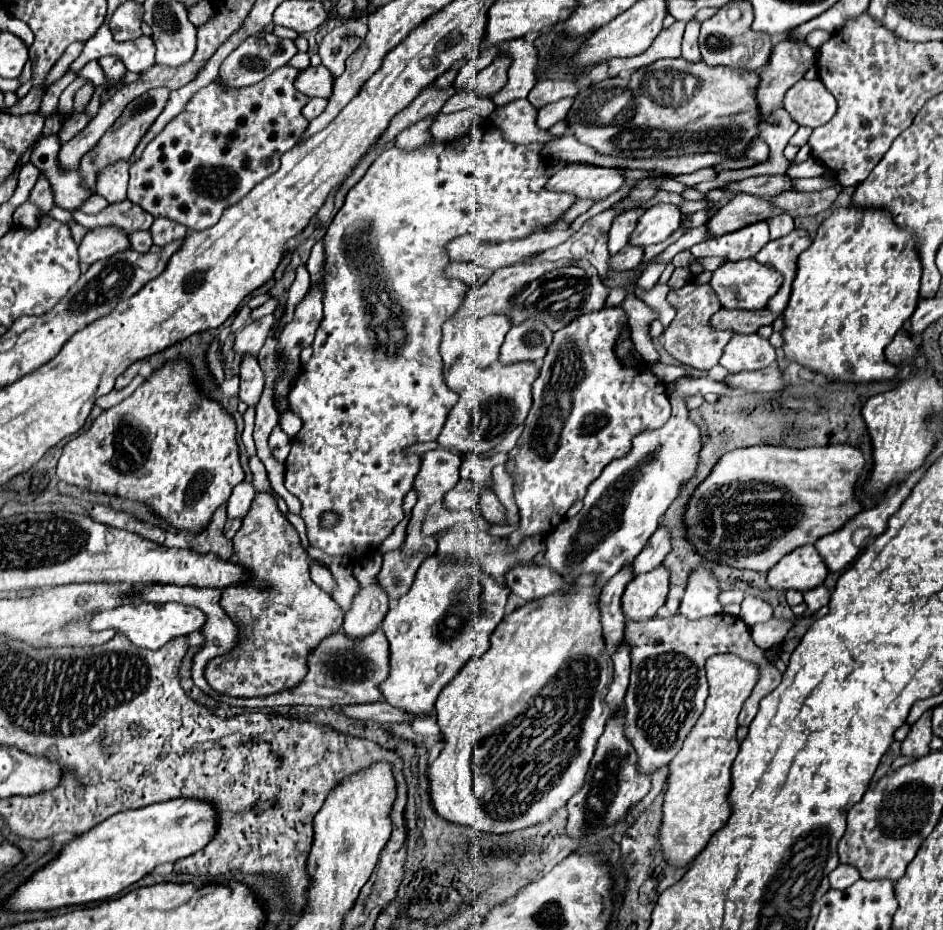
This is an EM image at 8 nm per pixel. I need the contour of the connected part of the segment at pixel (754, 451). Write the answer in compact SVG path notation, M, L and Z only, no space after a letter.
M845 444L805 450L777 446L731 450L715 462L709 476L691 494L683 514L685 538L693 544L695 552L709 562L741 570L767 572L793 548L813 544L817 538L839 530L861 510L851 492L861 468L861 452Z

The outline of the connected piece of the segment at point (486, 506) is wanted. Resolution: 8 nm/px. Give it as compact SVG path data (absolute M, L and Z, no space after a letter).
M483 488L483 490L479 492L479 502L477 502L477 506L479 506L481 514L483 514L489 522L493 522L493 524L505 522L505 508L503 508L503 504L499 502L499 498L495 496L493 490Z

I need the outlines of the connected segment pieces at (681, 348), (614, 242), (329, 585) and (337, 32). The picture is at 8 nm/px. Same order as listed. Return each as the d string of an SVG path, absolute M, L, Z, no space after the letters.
M687 282L681 290L669 292L667 302L677 310L673 322L663 332L663 346L665 350L677 358L679 362L697 368L697 370L711 370L715 364L719 364L719 358L723 356L723 348L727 346L731 332L719 332L709 326L709 318L721 308L713 288L709 284L695 284Z
M633 208L633 210L617 216L617 220L613 220L613 226L609 230L609 252L611 254L617 254L629 242L629 236L631 236L641 212L645 212L645 208Z
M311 562L311 578L313 578L313 582L315 582L321 590L325 590L327 594L331 594L331 592L337 588L337 582L335 582L335 578L331 576L331 572L329 572L327 566L319 566L319 564L313 564L313 562Z
M349 20L339 28L331 30L319 44L319 56L323 66L331 72L333 78L339 78L345 72L345 60L359 48L367 32L367 26L359 20Z

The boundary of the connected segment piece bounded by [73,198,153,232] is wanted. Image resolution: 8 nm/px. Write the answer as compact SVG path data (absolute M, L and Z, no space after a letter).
M121 200L109 204L103 212L95 216L87 216L83 212L73 212L75 222L79 222L85 228L103 228L103 226L117 226L125 232L137 232L137 230L147 230L153 222L153 216L149 216L141 206L133 204L131 200Z

